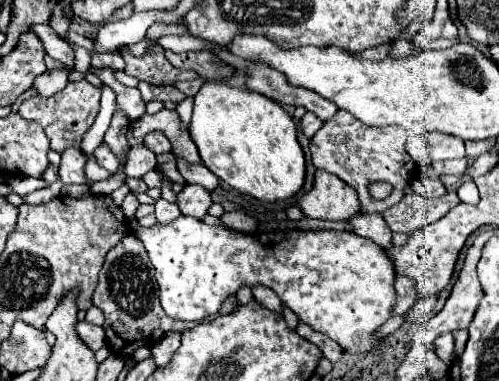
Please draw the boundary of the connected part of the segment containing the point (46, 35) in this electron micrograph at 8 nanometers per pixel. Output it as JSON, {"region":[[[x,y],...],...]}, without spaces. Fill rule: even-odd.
{"region":[[[34,24],[32,32],[40,38],[52,58],[60,60],[62,64],[74,64],[74,50],[56,32],[52,32],[52,28],[46,28],[46,24]]]}

